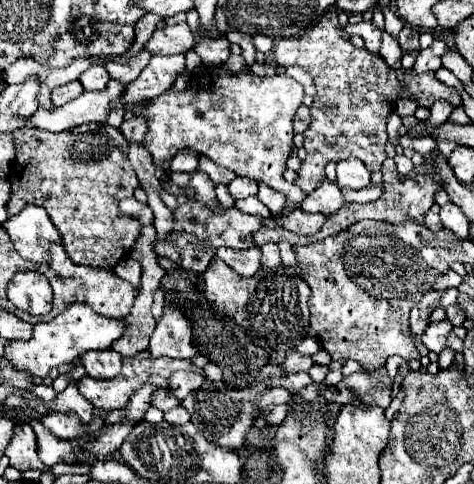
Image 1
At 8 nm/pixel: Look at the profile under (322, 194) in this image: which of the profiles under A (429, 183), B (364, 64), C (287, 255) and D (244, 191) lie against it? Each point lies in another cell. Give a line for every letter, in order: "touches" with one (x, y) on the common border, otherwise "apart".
A: touches (337, 210)
B: touches (316, 187)
C: apart
D: apart

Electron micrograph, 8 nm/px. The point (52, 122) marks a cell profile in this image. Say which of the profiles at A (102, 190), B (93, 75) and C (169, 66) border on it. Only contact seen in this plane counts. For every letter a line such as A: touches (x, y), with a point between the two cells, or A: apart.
A: touches (63, 130)
B: touches (98, 90)
C: touches (119, 97)

